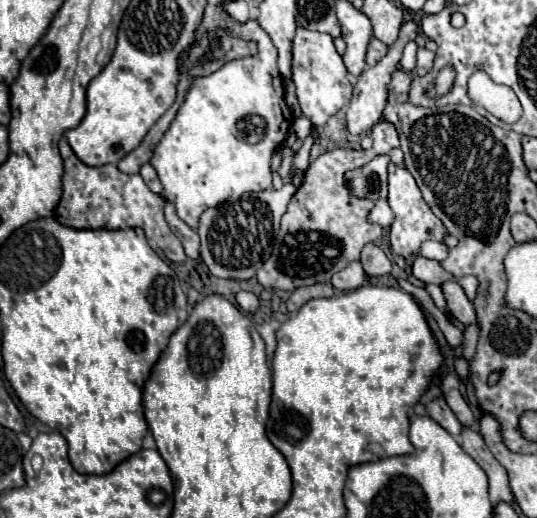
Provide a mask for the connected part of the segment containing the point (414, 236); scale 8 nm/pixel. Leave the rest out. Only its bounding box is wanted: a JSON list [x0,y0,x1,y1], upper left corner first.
[388,164,446,258]

